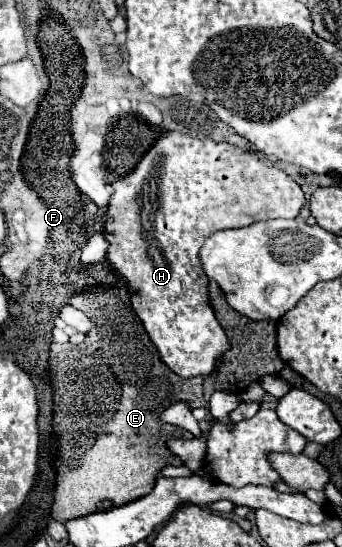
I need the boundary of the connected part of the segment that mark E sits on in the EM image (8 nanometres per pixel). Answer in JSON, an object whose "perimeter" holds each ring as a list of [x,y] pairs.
{"perimeter":[[[107,261],[89,265],[81,263],[77,271],[77,293],[71,297],[71,303],[60,310],[54,323],[52,341],[45,341],[47,337],[29,335],[29,357],[17,357],[17,363],[29,371],[37,391],[53,391],[53,429],[57,435],[59,459],[51,517],[65,523],[67,519],[125,505],[151,493],[163,467],[181,465],[181,459],[167,449],[167,439],[193,437],[185,429],[173,427],[169,423],[159,423],[159,411],[165,411],[175,401],[185,401],[191,409],[207,407],[207,403],[201,391],[203,377],[183,379],[171,373],[169,367],[161,361],[141,319],[131,307],[127,281],[119,277],[119,273],[113,271]]]}

